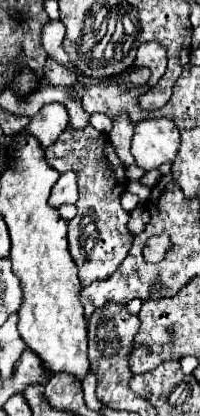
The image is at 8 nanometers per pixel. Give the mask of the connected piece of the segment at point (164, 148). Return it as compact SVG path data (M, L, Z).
M155 118L155 120L143 120L135 126L135 136L133 136L133 144L131 144L131 154L135 156L135 164L149 172L149 170L157 170L161 164L173 162L177 152L179 152L179 130L177 126L169 120L169 118Z

